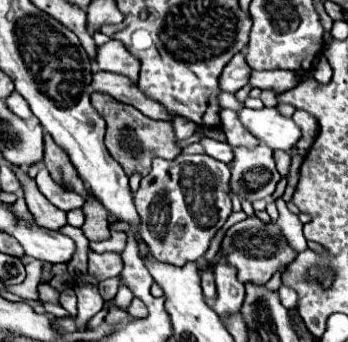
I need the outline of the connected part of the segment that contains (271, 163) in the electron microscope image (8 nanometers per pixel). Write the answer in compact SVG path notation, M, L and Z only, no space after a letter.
M257 145L255 149L237 147L231 163L231 191L241 199L257 201L271 197L281 175L277 173L273 149Z

